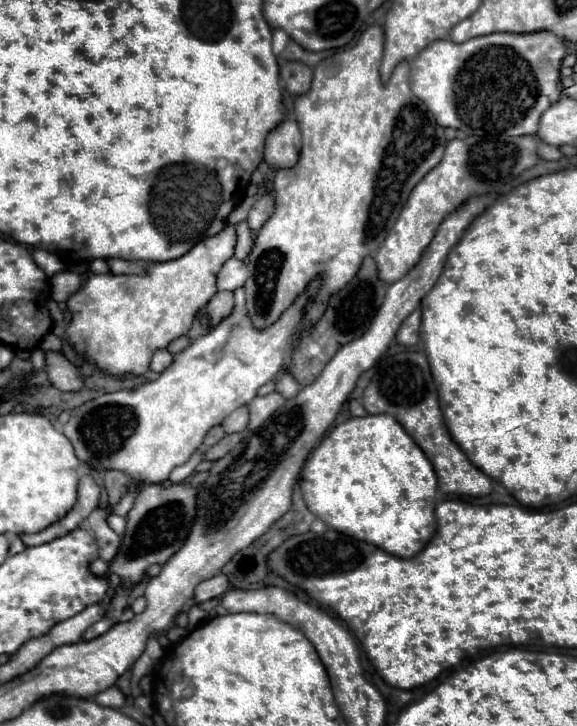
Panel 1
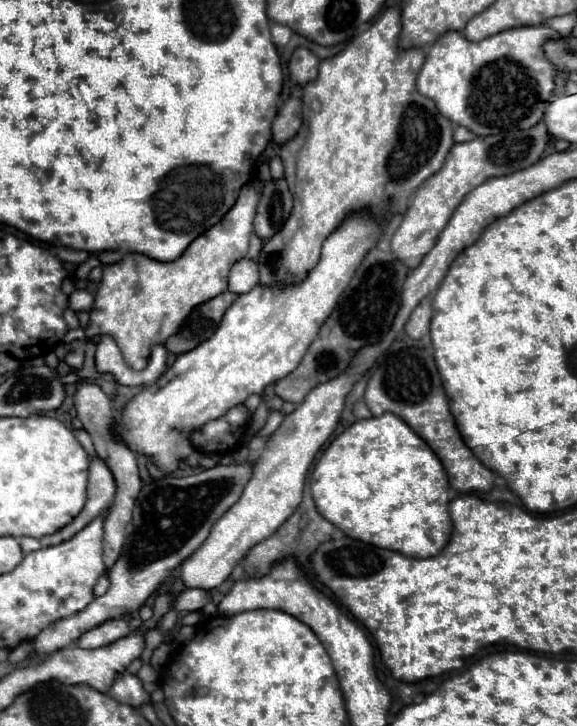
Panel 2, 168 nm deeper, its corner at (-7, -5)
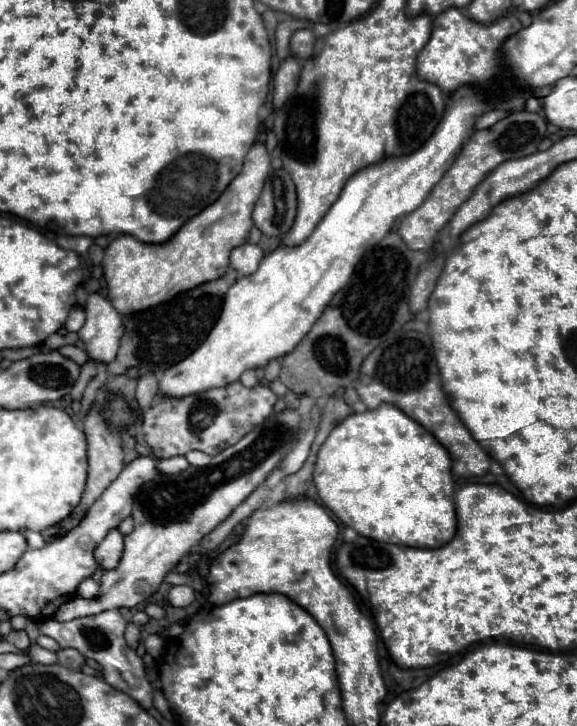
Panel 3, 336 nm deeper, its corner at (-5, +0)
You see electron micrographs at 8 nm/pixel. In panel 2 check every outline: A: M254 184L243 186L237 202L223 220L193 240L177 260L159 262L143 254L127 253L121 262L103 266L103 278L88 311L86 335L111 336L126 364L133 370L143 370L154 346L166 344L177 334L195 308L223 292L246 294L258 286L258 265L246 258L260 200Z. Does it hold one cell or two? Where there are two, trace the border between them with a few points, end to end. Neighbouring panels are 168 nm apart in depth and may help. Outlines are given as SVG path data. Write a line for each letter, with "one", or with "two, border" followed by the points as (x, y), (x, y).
A: two, border (245, 258), (239, 259), (229, 269), (227, 277), (228, 290)

